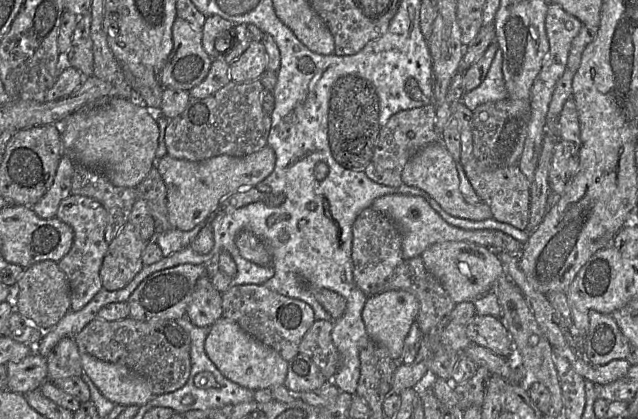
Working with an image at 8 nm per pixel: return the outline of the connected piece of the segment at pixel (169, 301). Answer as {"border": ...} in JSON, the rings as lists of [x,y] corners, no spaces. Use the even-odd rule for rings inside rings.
{"border":[[[180,264],[149,275],[130,295],[127,301],[129,307],[128,317],[139,321],[155,318],[179,319],[187,312],[196,282],[204,275],[211,275],[211,268],[213,267],[201,264]]]}

